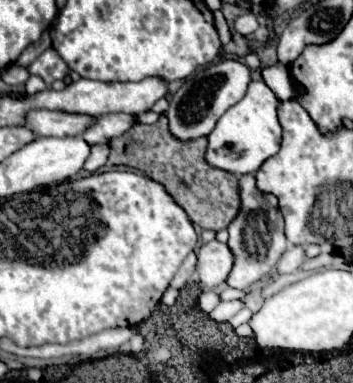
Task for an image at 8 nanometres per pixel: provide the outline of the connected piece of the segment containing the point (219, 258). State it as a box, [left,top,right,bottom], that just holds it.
[195,240,233,290]

